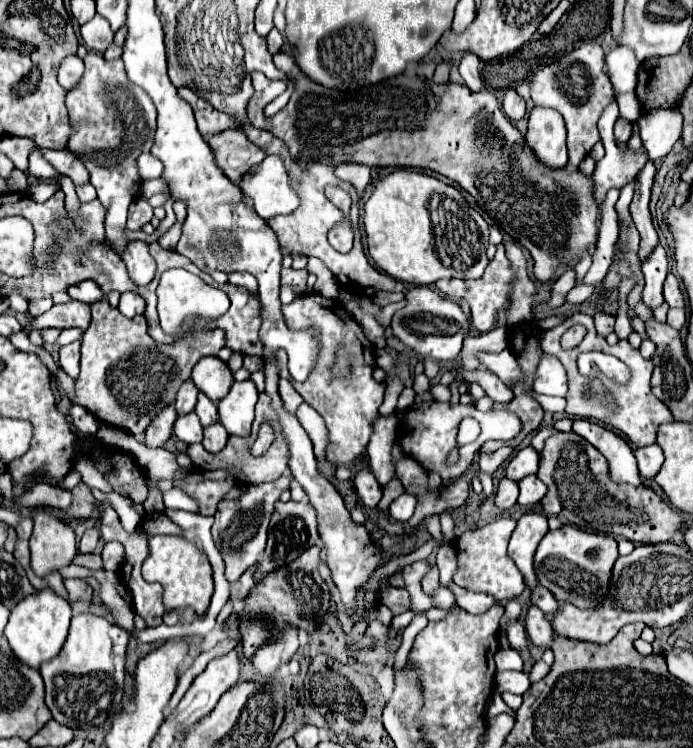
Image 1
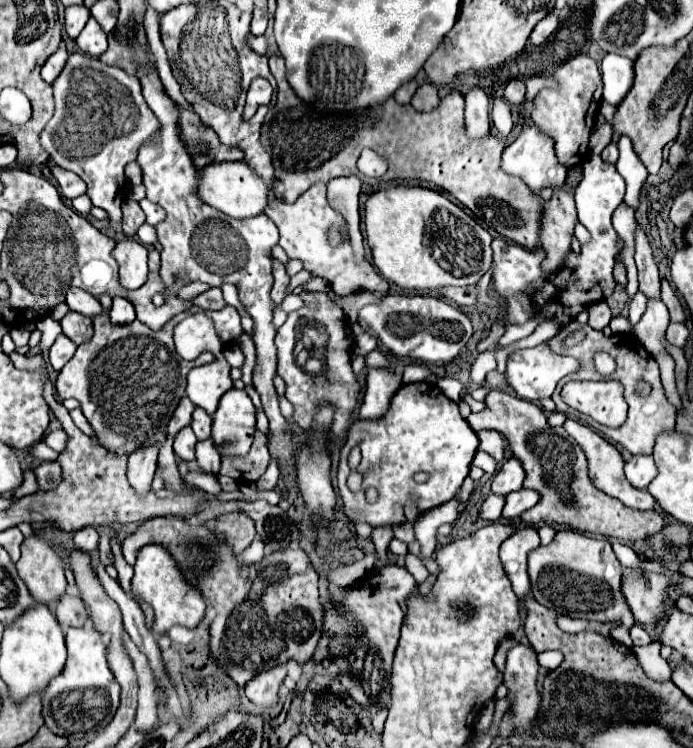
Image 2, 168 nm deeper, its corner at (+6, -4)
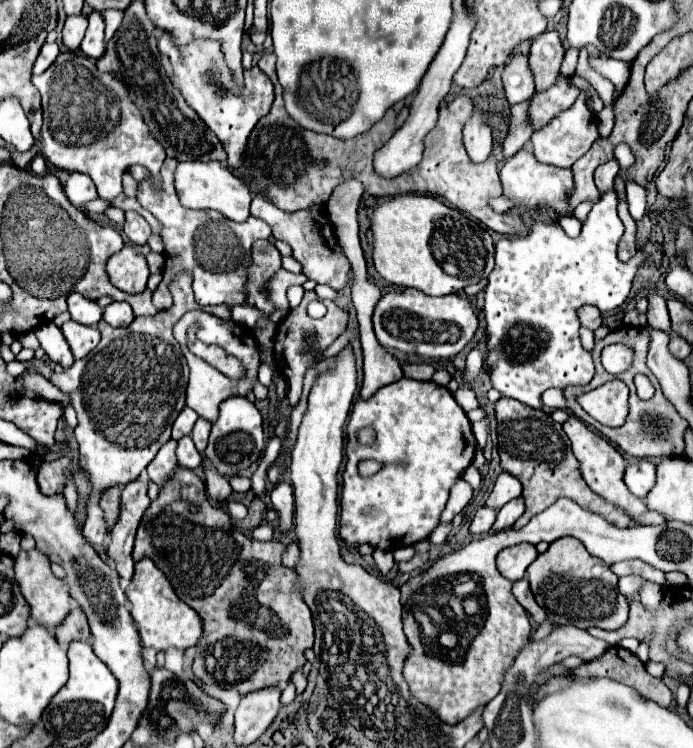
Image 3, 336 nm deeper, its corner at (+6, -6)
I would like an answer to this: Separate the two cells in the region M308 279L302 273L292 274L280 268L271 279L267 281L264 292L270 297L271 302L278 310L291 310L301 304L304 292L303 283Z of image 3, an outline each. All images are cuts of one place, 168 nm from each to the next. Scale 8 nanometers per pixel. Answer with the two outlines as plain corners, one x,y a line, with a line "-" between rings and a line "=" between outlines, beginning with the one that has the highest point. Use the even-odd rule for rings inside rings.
281,267
280,270
267,281
264,292
267,294
267,297
270,297
270,300
273,302
273,305
275,305
276,309
289,310
287,290
290,286
303,285
305,282
308,283
308,279
302,273
292,274
=
294,285
289,287
287,290
287,301
289,302
290,307
289,310
292,308
297,308
297,306
301,304
305,291
306,290
302,285

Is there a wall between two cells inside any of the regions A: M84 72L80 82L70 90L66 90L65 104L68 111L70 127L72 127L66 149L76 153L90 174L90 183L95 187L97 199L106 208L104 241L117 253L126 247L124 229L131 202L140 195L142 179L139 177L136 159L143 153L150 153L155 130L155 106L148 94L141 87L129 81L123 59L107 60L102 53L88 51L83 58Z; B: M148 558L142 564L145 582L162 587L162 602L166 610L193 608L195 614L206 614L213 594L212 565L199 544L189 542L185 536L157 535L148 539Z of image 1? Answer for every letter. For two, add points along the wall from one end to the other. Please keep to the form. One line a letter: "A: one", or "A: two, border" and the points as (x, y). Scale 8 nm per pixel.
A: one
B: one

